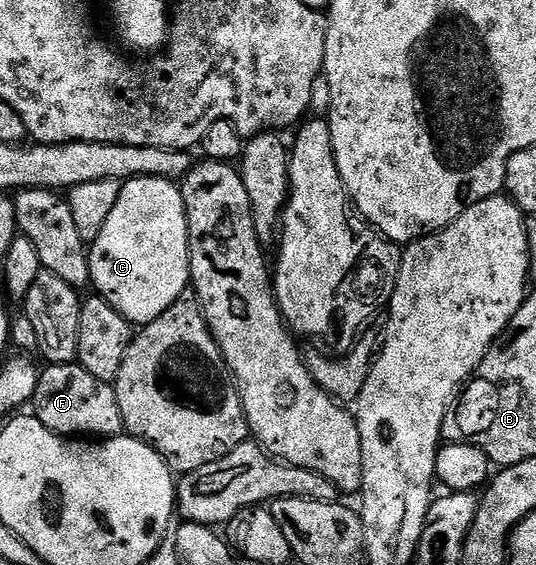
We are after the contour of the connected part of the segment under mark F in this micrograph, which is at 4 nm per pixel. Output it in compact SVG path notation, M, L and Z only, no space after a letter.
M77 363L47 364L45 368L38 374L32 409L48 431L67 439L105 439L123 432L120 403L116 403L116 391L111 382L88 375L88 371Z

